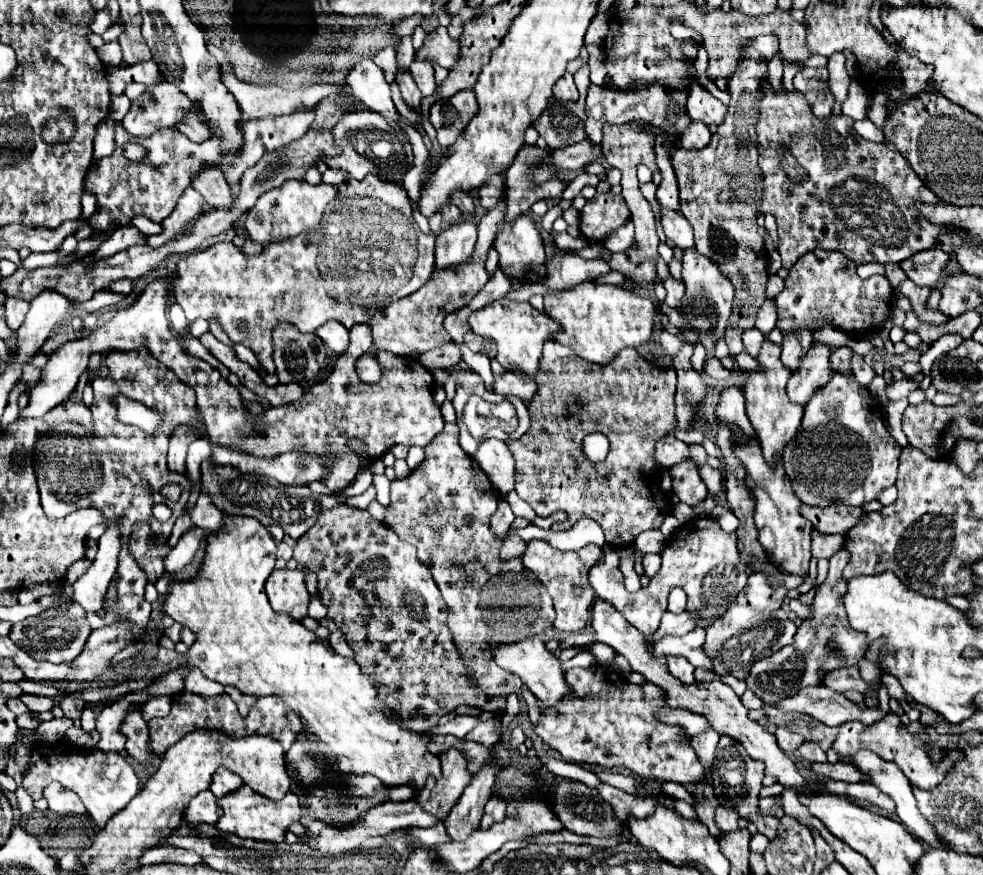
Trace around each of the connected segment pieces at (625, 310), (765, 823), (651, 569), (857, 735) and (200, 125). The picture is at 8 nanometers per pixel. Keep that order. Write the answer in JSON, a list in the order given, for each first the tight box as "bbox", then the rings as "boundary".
[{"bbox":[544,280,658,364],"boundary":[[[592,280],[560,294],[548,294],[544,296],[544,304],[546,314],[554,318],[562,328],[556,332],[554,340],[570,346],[580,358],[596,364],[612,362],[616,354],[626,346],[638,348],[648,344],[658,312],[650,298],[642,298],[612,284],[594,284]]]},{"bbox":[712,736,778,840],"boundary":[[[722,736],[714,754],[714,768],[712,768],[712,778],[714,778],[714,794],[720,802],[720,806],[736,810],[740,818],[752,822],[760,834],[764,834],[768,840],[772,840],[772,836],[776,836],[776,828],[778,828],[778,818],[770,816],[770,814],[762,814],[758,808],[758,798],[760,798],[760,790],[762,790],[762,780],[764,780],[764,764],[752,760],[744,748]]]},{"bbox":[642,554,660,576],"boundary":[[[644,554],[642,564],[644,564],[646,574],[654,576],[658,572],[658,568],[660,568],[660,554]]]},{"bbox":[832,712,960,790],"boundary":[[[888,712],[884,716],[884,720],[878,720],[870,726],[866,724],[856,724],[856,722],[848,722],[848,724],[842,724],[840,726],[840,734],[832,746],[834,750],[838,750],[844,760],[848,760],[850,756],[854,756],[854,752],[858,752],[860,748],[868,748],[872,752],[876,752],[882,760],[888,760],[888,762],[894,762],[910,780],[912,780],[912,786],[918,786],[922,790],[932,790],[936,788],[942,778],[944,778],[944,772],[948,772],[948,768],[958,760],[960,752],[946,752],[946,758],[934,766],[928,752],[926,752],[926,744],[924,744],[924,736],[922,734],[910,734],[908,732],[908,726],[904,726],[900,722],[900,718],[894,714],[894,712]]]},{"bbox":[176,114,212,142],"boundary":[[[188,114],[180,124],[176,124],[176,130],[186,134],[192,142],[204,142],[212,136],[198,114]]]}]

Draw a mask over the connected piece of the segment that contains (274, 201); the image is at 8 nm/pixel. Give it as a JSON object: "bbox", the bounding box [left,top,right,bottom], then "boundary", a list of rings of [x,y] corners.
{"bbox":[244,180,336,244],"boundary":[[[288,180],[280,188],[274,188],[266,194],[262,194],[252,210],[248,210],[244,218],[244,230],[248,236],[260,244],[268,244],[278,236],[298,236],[306,230],[314,230],[320,224],[320,218],[328,206],[330,200],[336,196],[336,186],[334,184],[308,184],[304,180]]]}

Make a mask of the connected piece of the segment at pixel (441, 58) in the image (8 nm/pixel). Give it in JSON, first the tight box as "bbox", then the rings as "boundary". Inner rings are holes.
{"bbox":[414,28,460,70],"boundary":[[[438,28],[436,32],[428,34],[424,40],[424,46],[420,50],[416,50],[414,58],[416,60],[428,60],[428,62],[436,62],[442,68],[450,70],[454,66],[454,62],[458,60],[458,52],[460,46],[456,40],[450,40],[446,28]]]}

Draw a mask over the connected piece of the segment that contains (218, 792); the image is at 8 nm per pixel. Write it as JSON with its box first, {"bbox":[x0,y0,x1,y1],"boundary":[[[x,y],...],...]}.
{"bbox":[210,768,242,798],"boundary":[[[218,768],[218,770],[214,772],[214,776],[212,776],[210,790],[212,790],[212,794],[214,794],[216,798],[222,798],[222,796],[226,796],[228,792],[234,792],[234,790],[240,788],[240,786],[242,786],[240,776],[232,774],[232,772],[226,770],[226,768]]]}

